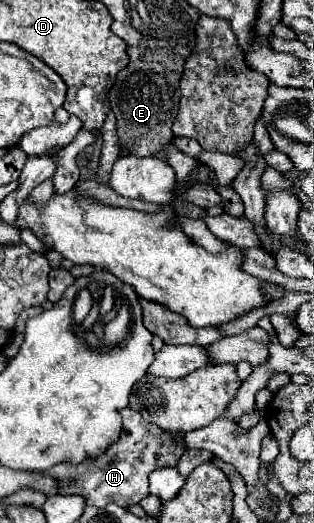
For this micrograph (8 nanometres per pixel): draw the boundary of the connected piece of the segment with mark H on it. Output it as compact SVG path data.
M124 408L122 412L124 428L122 438L106 448L106 452L94 460L84 460L78 466L58 464L48 470L48 476L54 476L60 486L60 494L80 494L88 498L90 506L106 506L108 502L114 502L118 506L132 506L138 504L144 496L148 496L148 474L154 468L176 464L182 456L182 448L174 444L174 438L170 438L170 432L164 432L156 428L154 424L142 420L138 412L132 408Z

